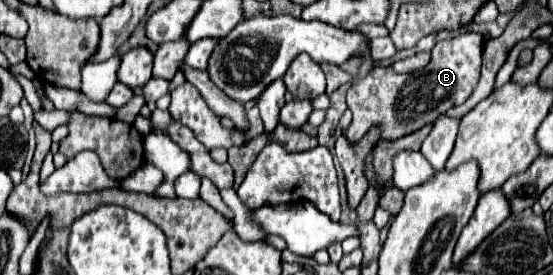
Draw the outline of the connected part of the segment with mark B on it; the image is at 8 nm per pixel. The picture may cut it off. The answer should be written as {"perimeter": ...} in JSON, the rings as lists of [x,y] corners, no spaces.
{"perimeter":[[[464,32],[452,40],[440,40],[434,50],[432,50],[432,60],[426,68],[414,70],[410,74],[396,74],[392,68],[384,66],[374,66],[364,78],[354,82],[348,92],[346,92],[346,104],[352,110],[352,122],[350,126],[342,132],[350,144],[360,142],[372,126],[380,128],[380,140],[398,140],[406,134],[412,134],[420,130],[422,126],[434,122],[440,114],[450,110],[452,106],[458,106],[468,100],[472,94],[474,86],[478,84],[478,74],[480,74],[480,64],[482,64],[482,48],[484,48],[484,38],[478,32]]]}

